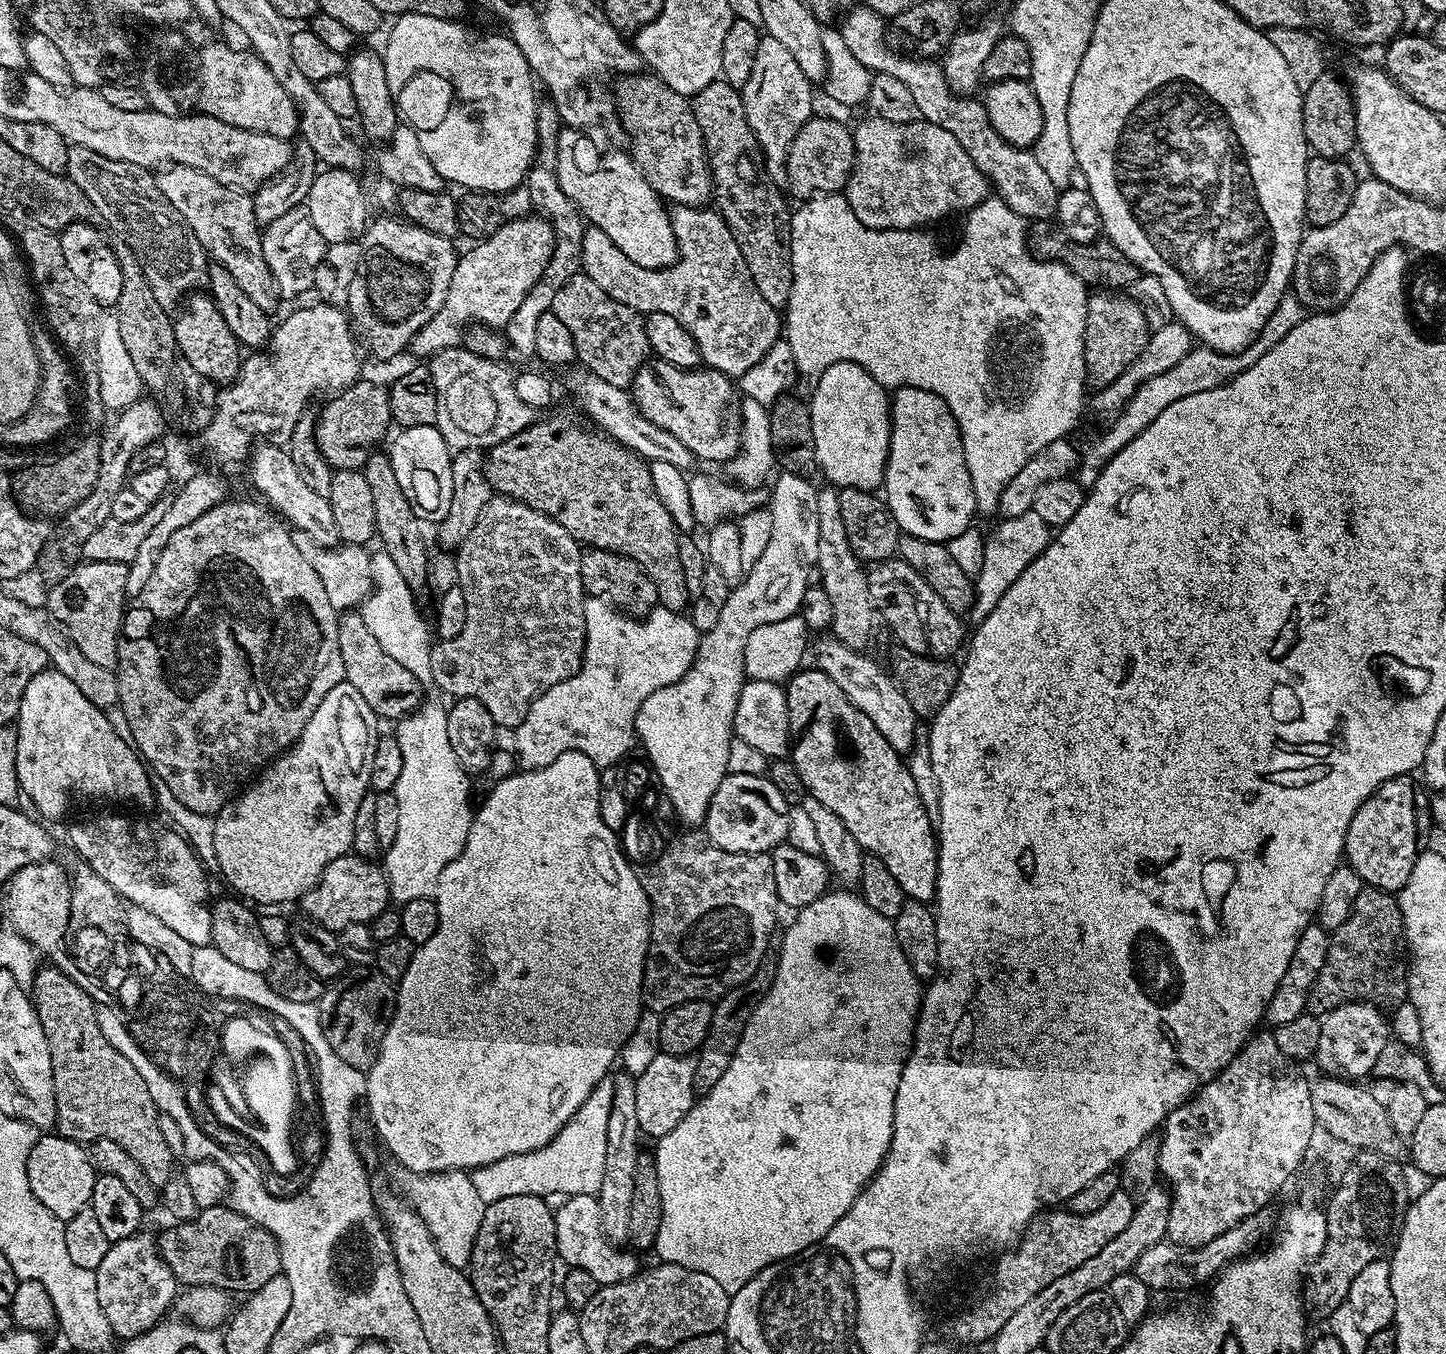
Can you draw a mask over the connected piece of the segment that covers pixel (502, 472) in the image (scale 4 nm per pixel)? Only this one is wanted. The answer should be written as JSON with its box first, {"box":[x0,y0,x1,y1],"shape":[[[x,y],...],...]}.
{"box":[484,420,690,613],"shape":[[[544,420],[541,424],[533,422],[509,440],[487,449],[484,473],[493,493],[509,496],[511,500],[522,502],[554,518],[554,522],[566,526],[568,533],[580,541],[581,545],[605,548],[638,562],[638,566],[642,566],[658,590],[659,607],[669,612],[683,613],[689,607],[690,597],[686,590],[682,558],[678,558],[681,537],[676,523],[670,518],[670,510],[662,506],[662,495],[658,488],[656,492],[649,461],[611,436],[588,428],[571,424],[568,420]]]}

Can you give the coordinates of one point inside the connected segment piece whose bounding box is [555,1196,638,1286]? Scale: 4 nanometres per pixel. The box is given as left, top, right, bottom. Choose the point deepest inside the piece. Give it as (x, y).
(580, 1239)

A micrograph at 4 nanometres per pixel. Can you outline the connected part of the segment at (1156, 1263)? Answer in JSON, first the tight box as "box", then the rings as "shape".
{"box":[1134,1216,1264,1294],"shape":[[[1247,1216],[1230,1230],[1218,1234],[1218,1238],[1210,1238],[1210,1242],[1199,1244],[1197,1248],[1183,1248],[1182,1245],[1171,1242],[1150,1246],[1150,1250],[1144,1251],[1142,1258],[1138,1258],[1134,1275],[1146,1282],[1148,1289],[1156,1294],[1163,1288],[1168,1292],[1176,1292],[1179,1288],[1194,1288],[1198,1284],[1209,1285],[1227,1264],[1261,1247],[1260,1239],[1264,1236],[1264,1228],[1258,1221],[1256,1216]]]}

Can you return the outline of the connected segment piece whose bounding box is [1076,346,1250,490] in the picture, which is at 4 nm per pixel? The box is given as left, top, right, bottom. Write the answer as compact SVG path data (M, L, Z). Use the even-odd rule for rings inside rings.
M1203 346L1188 352L1178 366L1167 370L1164 374L1158 374L1150 378L1147 384L1142 384L1136 393L1128 400L1128 404L1123 409L1115 413L1112 425L1101 434L1100 438L1094 441L1090 446L1090 453L1085 460L1079 463L1076 470L1076 479L1081 487L1090 490L1093 484L1098 480L1101 470L1105 464L1120 451L1126 442L1132 442L1166 410L1166 406L1178 402L1178 398L1186 398L1186 394L1202 394L1202 390L1214 390L1214 386L1222 386L1236 377L1237 370L1248 367L1250 356L1247 351L1243 352L1213 352L1210 348Z

